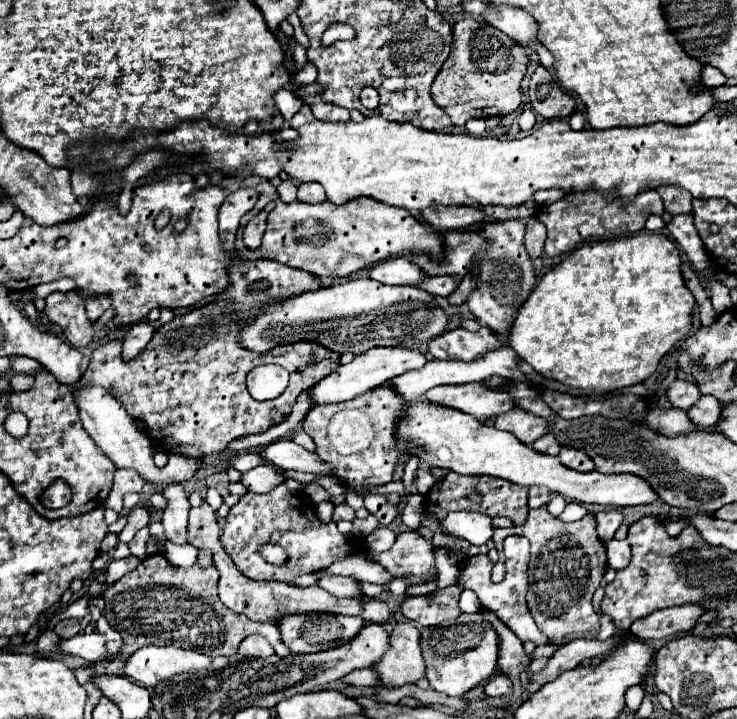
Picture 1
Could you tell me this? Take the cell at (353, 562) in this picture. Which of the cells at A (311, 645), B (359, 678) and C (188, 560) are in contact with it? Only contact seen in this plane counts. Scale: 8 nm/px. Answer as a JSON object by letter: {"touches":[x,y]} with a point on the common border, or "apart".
{"A":"apart","B":"apart","C":"apart"}

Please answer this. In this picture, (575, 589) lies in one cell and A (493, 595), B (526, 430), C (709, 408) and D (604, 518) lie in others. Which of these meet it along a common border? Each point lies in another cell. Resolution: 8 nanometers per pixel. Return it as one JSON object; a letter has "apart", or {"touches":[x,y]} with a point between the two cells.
{"A":{"touches":[528,583]},"B":"apart","C":"apart","D":{"touches":[596,530]}}

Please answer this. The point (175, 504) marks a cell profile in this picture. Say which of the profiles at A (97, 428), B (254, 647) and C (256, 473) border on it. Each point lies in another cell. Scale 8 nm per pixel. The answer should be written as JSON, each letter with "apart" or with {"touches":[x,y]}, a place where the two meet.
{"A":{"touches":[171,483]},"B":"apart","C":"apart"}

